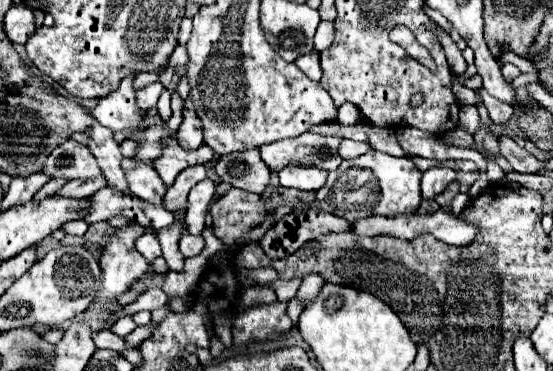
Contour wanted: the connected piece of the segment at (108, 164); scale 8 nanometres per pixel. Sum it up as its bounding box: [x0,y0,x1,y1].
[87,124,129,192]

